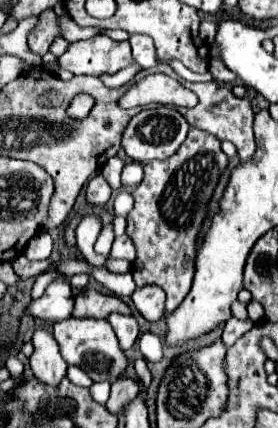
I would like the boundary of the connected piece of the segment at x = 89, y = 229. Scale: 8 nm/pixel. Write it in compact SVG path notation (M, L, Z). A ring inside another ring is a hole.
M92 213L81 220L75 231L77 247L82 251L86 261L97 267L104 266L107 260L94 251L94 244L101 229L101 217Z

